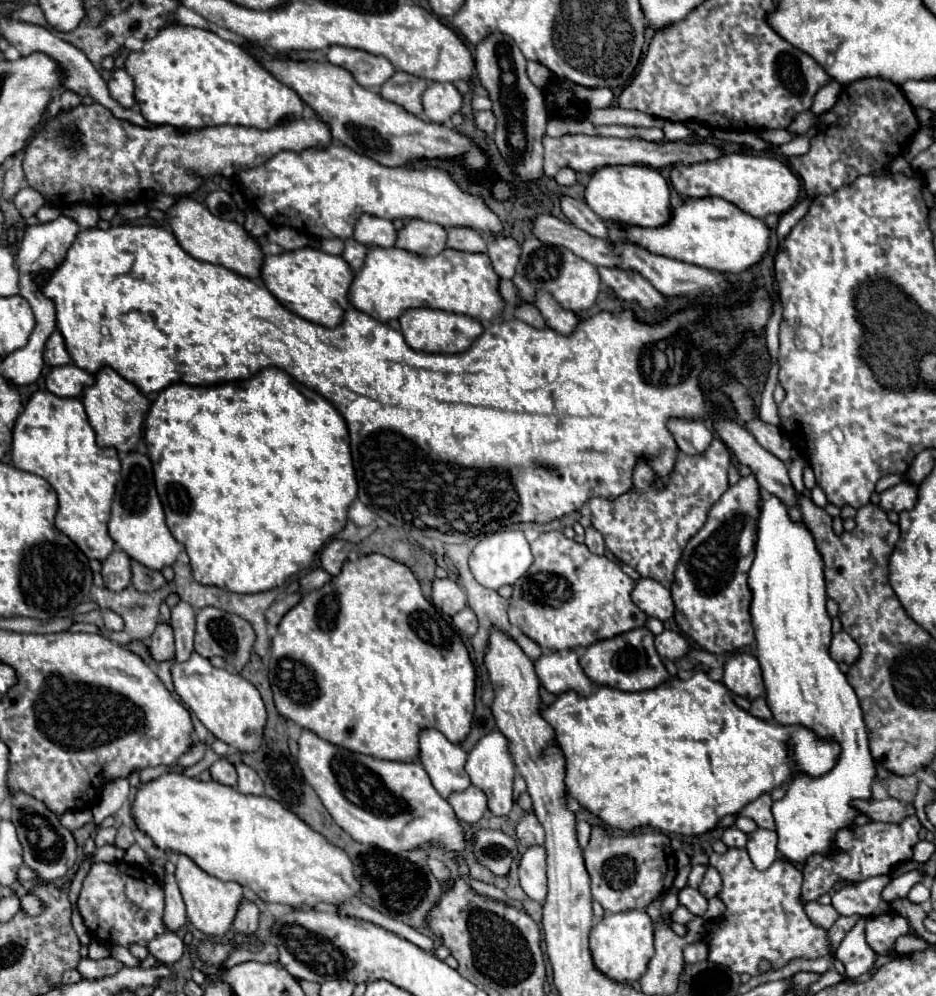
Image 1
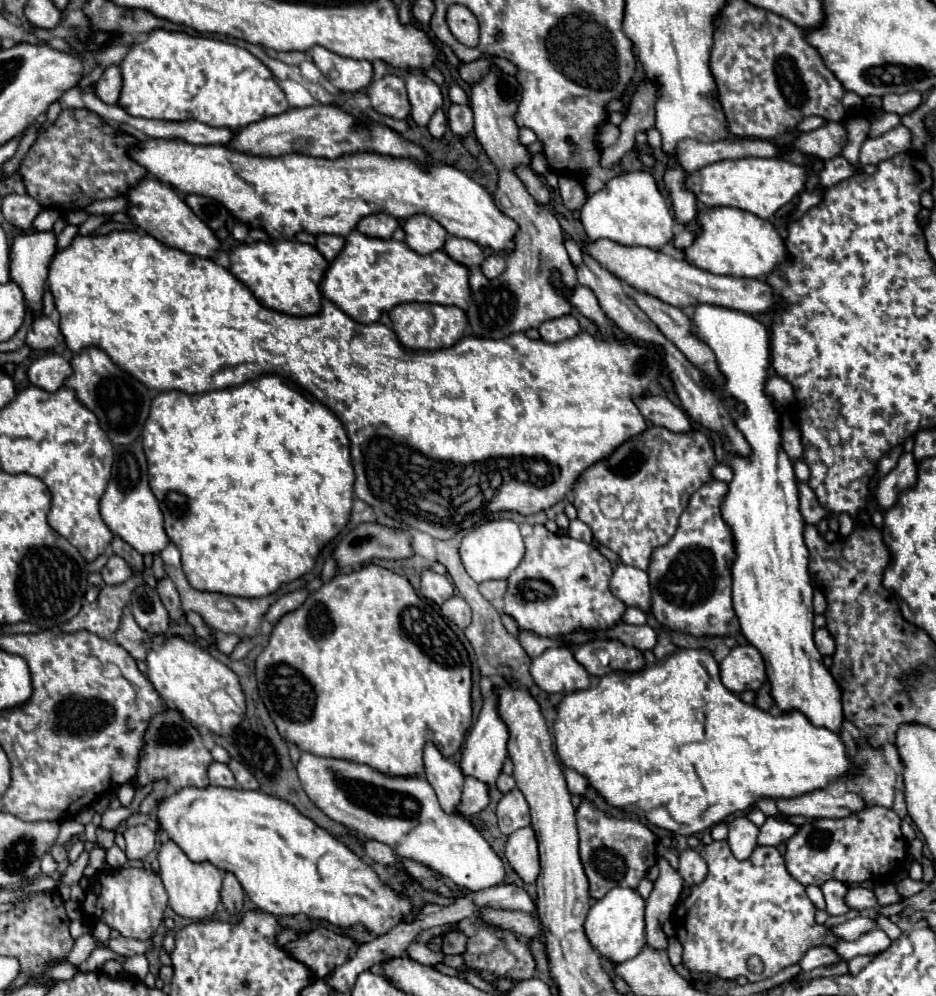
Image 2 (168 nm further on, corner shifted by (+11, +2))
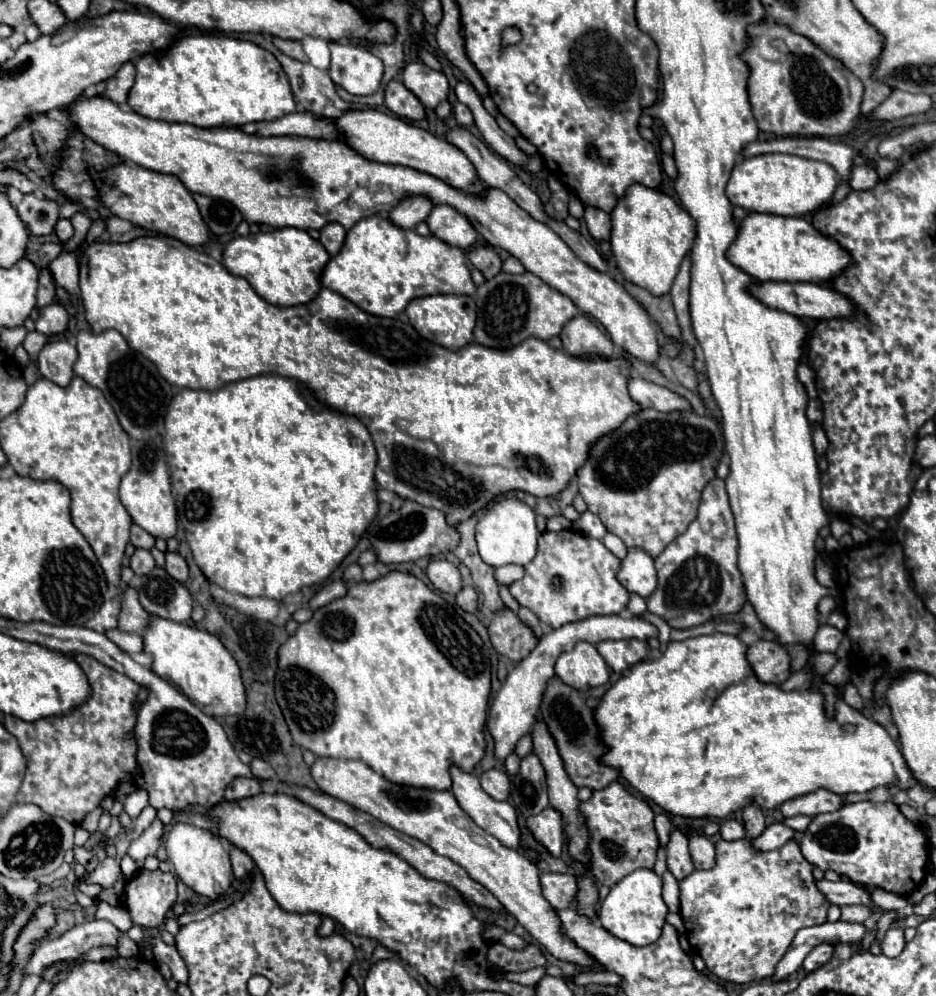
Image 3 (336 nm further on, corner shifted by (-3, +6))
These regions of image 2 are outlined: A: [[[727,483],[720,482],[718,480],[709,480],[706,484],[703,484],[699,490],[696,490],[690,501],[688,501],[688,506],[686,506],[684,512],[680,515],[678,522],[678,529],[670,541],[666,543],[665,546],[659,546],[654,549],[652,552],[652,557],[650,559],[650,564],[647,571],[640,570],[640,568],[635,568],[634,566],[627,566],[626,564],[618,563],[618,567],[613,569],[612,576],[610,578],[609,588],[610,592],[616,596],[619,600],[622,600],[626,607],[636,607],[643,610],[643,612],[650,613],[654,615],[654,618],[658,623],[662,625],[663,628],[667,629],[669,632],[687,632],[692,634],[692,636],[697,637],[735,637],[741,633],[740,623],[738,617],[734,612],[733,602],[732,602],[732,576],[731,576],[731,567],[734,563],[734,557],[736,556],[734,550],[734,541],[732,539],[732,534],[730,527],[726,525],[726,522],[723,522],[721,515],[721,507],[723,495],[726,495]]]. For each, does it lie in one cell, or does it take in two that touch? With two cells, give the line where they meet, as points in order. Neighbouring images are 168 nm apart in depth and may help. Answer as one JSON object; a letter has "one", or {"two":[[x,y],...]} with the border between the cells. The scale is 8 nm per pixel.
{"A":{"two":[[647,571],[650,590],[649,608],[651,611]]}}

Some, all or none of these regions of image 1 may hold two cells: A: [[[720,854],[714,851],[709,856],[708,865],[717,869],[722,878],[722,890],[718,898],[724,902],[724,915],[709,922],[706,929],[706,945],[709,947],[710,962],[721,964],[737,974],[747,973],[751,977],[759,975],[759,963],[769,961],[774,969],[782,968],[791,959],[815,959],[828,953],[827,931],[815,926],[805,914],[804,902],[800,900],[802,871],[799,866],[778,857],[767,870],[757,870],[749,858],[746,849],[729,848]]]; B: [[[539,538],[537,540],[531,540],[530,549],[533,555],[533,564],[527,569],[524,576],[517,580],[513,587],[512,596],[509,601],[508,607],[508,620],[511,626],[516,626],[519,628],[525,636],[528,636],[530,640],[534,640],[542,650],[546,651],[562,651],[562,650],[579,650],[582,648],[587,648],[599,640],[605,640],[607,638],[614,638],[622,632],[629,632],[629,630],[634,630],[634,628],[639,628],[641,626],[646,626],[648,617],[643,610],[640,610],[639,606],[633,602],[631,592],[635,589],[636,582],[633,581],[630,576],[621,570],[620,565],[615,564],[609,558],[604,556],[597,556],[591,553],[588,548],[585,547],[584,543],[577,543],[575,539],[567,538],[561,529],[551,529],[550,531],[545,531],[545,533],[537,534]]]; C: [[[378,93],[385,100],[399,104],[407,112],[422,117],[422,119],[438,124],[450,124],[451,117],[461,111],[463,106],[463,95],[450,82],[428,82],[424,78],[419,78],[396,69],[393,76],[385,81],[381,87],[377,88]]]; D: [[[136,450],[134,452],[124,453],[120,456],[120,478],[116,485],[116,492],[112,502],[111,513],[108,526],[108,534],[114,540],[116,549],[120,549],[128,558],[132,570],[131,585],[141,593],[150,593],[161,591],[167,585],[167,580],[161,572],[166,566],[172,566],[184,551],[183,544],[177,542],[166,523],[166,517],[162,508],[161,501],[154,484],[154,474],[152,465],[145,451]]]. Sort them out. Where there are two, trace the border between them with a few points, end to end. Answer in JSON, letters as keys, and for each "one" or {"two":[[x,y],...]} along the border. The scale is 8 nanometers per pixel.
{"A":"one","B":"one","C":{"two":[[429,82],[421,96],[422,117]]},"D":{"two":[[130,560],[134,559],[138,563],[160,572]]}}

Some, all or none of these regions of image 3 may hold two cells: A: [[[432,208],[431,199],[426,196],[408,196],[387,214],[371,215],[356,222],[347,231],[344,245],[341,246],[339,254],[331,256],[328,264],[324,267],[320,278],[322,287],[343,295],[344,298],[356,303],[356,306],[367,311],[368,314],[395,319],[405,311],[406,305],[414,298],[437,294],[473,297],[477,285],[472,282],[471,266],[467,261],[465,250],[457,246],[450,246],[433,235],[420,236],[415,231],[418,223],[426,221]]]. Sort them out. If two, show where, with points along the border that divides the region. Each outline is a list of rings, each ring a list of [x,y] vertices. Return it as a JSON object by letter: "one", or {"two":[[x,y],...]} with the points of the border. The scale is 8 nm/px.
{"A":{"two":[[386,214],[399,227],[414,229]]}}

